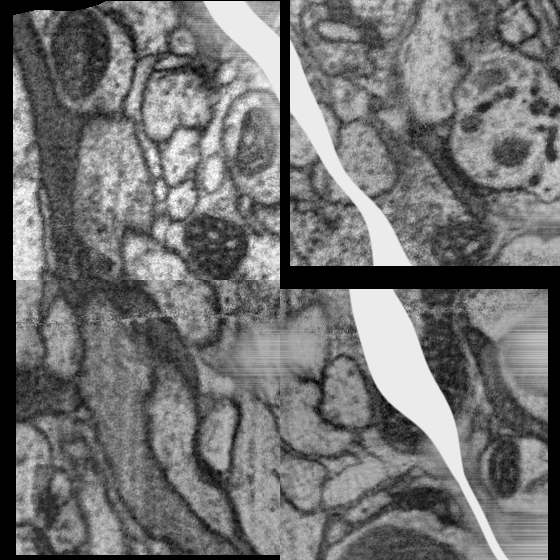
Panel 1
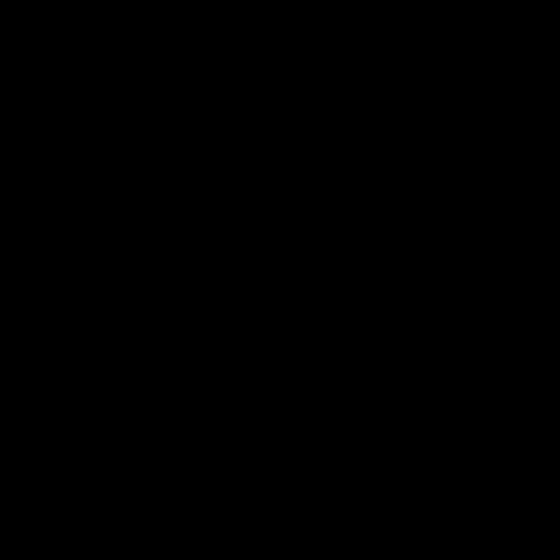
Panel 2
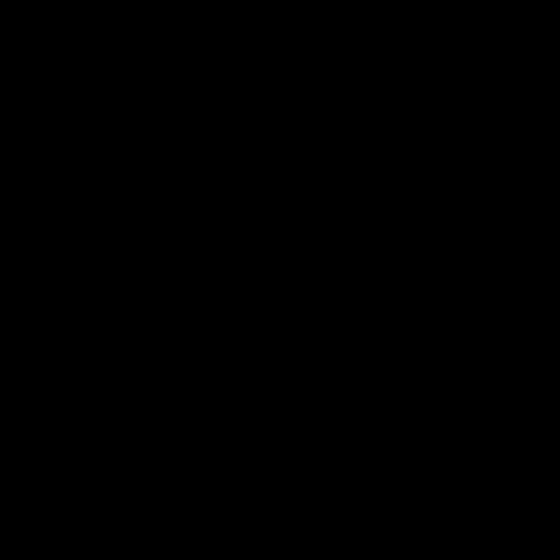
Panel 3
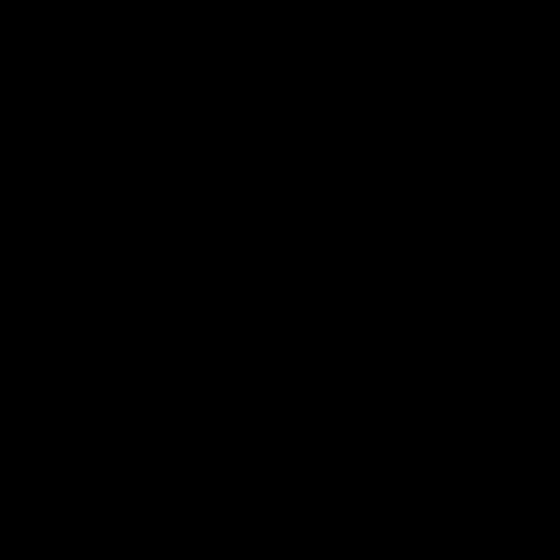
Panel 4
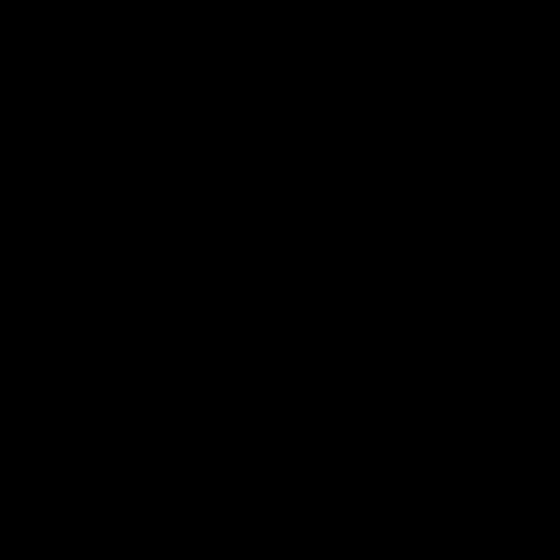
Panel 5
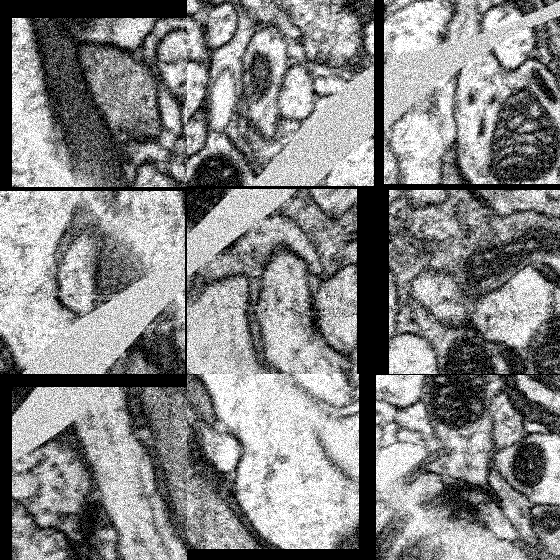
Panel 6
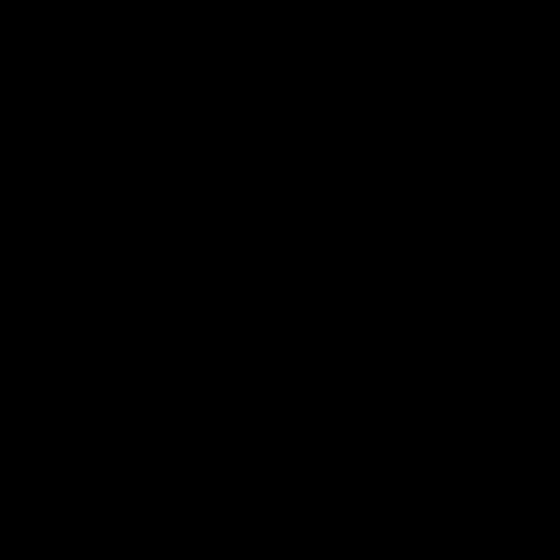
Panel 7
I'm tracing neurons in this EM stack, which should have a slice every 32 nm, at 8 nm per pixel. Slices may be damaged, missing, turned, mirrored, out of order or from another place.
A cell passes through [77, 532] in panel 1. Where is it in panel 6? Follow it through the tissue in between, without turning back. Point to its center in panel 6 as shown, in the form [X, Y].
[105, 538]

